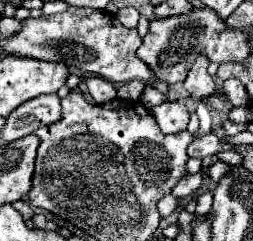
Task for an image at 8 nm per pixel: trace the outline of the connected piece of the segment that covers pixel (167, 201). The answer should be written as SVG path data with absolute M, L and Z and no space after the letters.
M167 194L167 196L163 196L163 198L159 200L157 210L159 210L159 214L161 214L163 218L167 218L167 216L177 208L177 204L179 204L179 198L175 198L175 196Z

